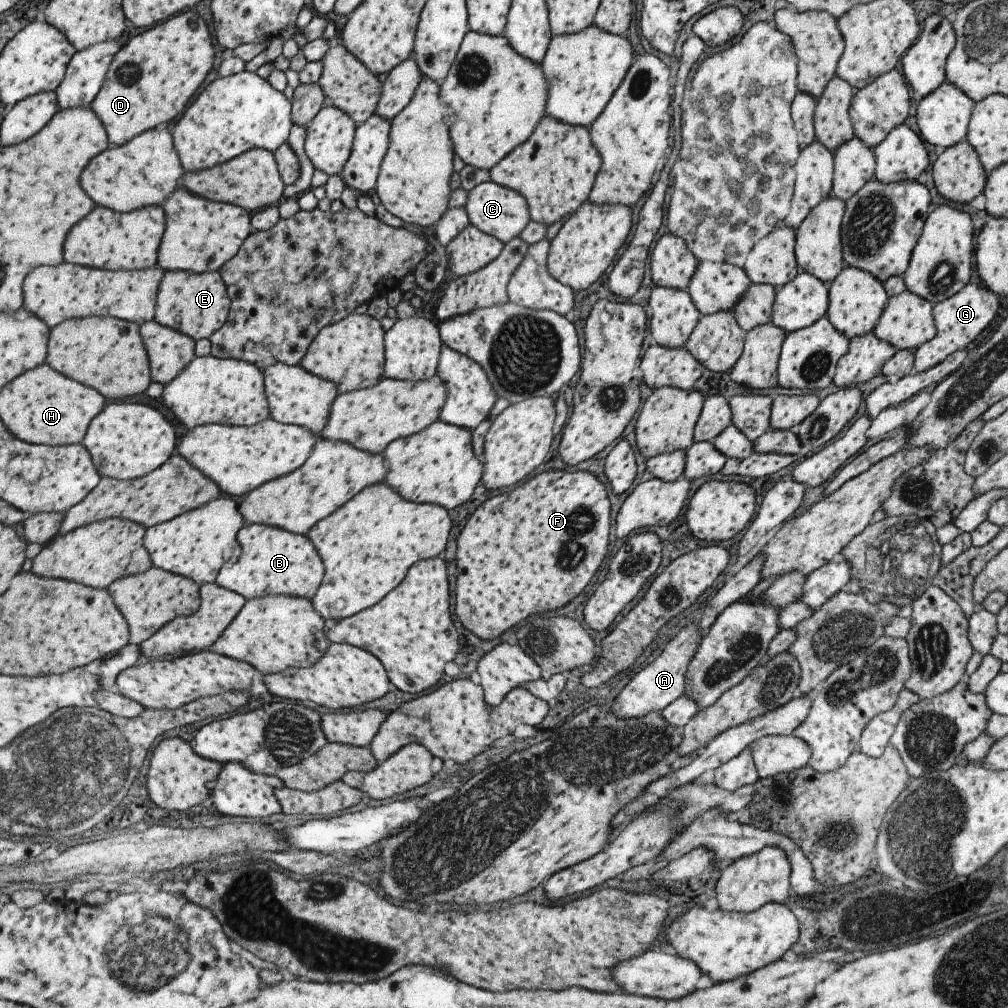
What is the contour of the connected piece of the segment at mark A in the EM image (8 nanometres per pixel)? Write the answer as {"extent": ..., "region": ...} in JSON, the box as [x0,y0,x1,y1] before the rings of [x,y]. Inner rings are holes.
{"extent":[611,623,704,718],"region":[[[698,623],[684,626],[684,628],[682,628],[674,638],[669,640],[660,656],[658,656],[658,658],[656,658],[652,663],[648,664],[648,666],[646,666],[642,671],[638,672],[634,678],[628,682],[616,697],[616,704],[612,704],[611,711],[618,718],[640,718],[641,716],[646,716],[649,712],[661,712],[661,710],[664,710],[668,704],[674,702],[680,695],[684,694],[686,673],[689,662],[696,654],[697,648],[703,638],[704,636],[699,629]]]}

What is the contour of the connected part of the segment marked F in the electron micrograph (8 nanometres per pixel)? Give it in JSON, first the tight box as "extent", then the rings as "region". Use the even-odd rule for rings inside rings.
{"extent":[453,470,610,640],"region":[[[548,470],[480,504],[457,539],[458,576],[453,598],[457,622],[478,638],[492,640],[528,616],[566,606],[592,582],[608,554],[610,516],[608,492],[588,471]]]}

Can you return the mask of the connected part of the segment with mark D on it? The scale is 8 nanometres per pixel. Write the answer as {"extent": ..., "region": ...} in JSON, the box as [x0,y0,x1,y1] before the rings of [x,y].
{"extent":[90,10,216,146],"region":[[[189,10],[178,13],[156,26],[156,34],[154,28],[150,28],[122,46],[122,50],[110,63],[100,92],[90,104],[90,108],[105,126],[110,145],[122,146],[146,130],[158,128],[158,124],[164,126],[166,122],[178,118],[212,70],[214,54],[216,52],[212,44],[212,34],[206,22],[196,12]]]}

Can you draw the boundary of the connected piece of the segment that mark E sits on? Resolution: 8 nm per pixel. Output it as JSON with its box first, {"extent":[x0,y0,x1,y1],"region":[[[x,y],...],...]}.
{"extent":[154,270,231,341],"region":[[[181,270],[165,271],[159,284],[154,320],[162,326],[192,337],[195,341],[209,339],[224,326],[230,307],[231,300],[220,271],[200,274]]]}

